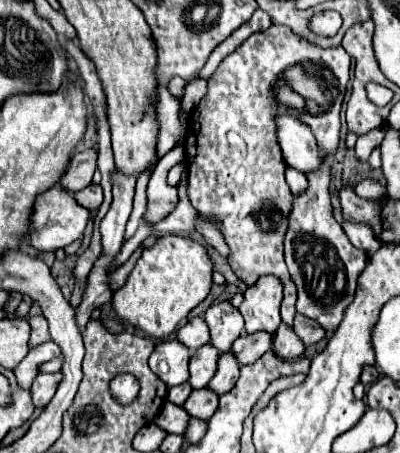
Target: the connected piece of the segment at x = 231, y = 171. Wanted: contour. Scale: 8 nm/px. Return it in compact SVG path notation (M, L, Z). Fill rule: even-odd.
M272 25L270 29L266 29L266 31L258 31L258 33L254 33L254 35L250 35L234 53L230 53L220 65L218 65L218 69L214 71L214 75L208 79L208 93L202 97L202 101L198 103L198 111L196 111L196 123L200 123L200 129L194 129L190 135L188 135L188 139L186 139L186 159L188 159L188 197L190 197L190 201L192 201L192 205L194 205L194 209L198 211L198 215L200 215L200 219L206 219L206 221L210 221L210 223L216 223L218 227L220 227L220 233L222 233L222 237L224 237L224 241L226 241L226 245L230 247L230 255L228 255L228 263L230 263L230 267L232 267L232 271L236 273L236 277L240 279L240 281L244 281L246 285L252 285L252 283L256 283L256 279L258 279L258 275L276 275L282 283L284 283L284 301L281 303L280 314L281 319L288 325L288 327L292 327L292 321L294 321L294 315L296 315L296 285L292 283L292 279L290 279L290 275L288 275L288 269L286 269L286 263L284 263L284 255L282 255L282 239L284 239L284 235L286 235L286 227L288 227L288 207L292 205L292 193L290 193L290 189L288 189L288 185L286 185L286 179L284 179L284 171L286 171L286 163L284 163L284 157L282 157L282 151L280 151L280 145L276 143L276 125L274 125L274 119L276 119L276 115L280 115L280 113L294 113L294 115L298 115L298 119L302 119L306 125L310 125L314 131L314 137L316 137L316 141L318 141L318 147L320 147L320 151L328 151L328 155L334 155L334 151L336 151L336 147L338 147L338 141L340 141L340 113L342 108L342 99L344 99L344 95L346 93L347 83L350 79L350 55L342 49L342 47L334 47L334 49L322 49L322 47L318 47L318 45L312 45L312 43L308 43L304 37L298 37L298 35L294 35L292 31L290 31L290 27L286 27L286 25ZM304 61L312 61L314 65L326 65L326 69L330 69L333 72L335 78L338 80L338 90L340 93L336 93L336 97L338 99L334 99L330 108L325 113L321 113L318 115L310 115L308 111L294 111L294 109L287 109L285 106L280 106L280 103L276 103L276 97L274 97L274 85L276 85L276 81L282 77L282 73L286 71L286 69L290 69L290 67L294 67L294 65L300 65L300 63L304 63ZM270 213L278 213L280 215L280 219L272 219L270 217Z

